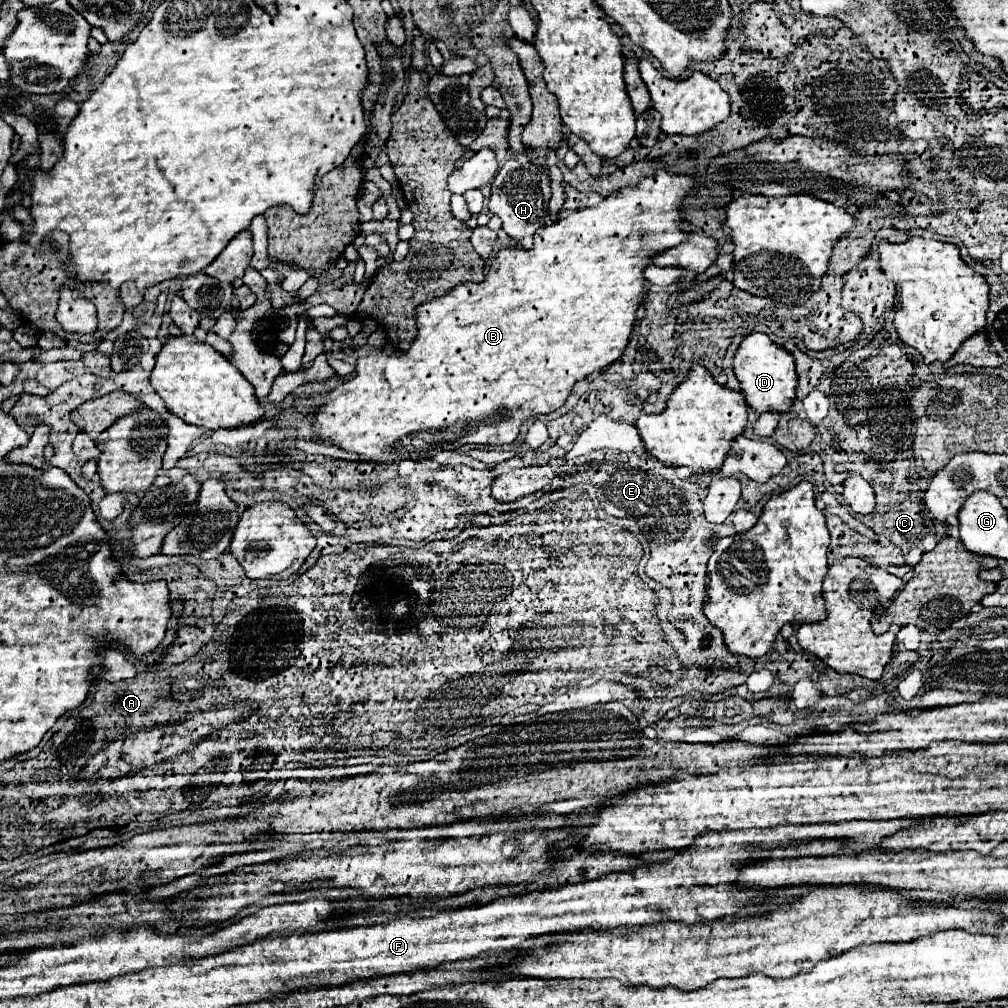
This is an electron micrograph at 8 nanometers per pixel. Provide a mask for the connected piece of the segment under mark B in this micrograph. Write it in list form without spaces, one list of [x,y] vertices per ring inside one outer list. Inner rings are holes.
[[[655,169],[653,175],[641,179],[637,185],[627,185],[627,187],[611,193],[597,207],[575,211],[575,213],[563,217],[561,221],[557,221],[555,225],[547,225],[547,227],[539,229],[531,251],[525,251],[519,247],[501,249],[497,259],[493,259],[483,283],[473,283],[473,285],[463,283],[463,285],[455,287],[453,291],[449,291],[445,297],[433,299],[433,301],[417,307],[417,327],[419,327],[417,333],[419,335],[407,353],[385,355],[385,351],[379,349],[377,353],[361,357],[355,367],[357,375],[353,379],[345,381],[343,385],[339,385],[337,389],[329,391],[327,403],[315,411],[313,431],[321,433],[323,439],[333,441],[337,447],[341,447],[349,453],[361,455],[365,459],[373,459],[375,463],[383,463],[383,465],[395,463],[401,459],[415,459],[415,461],[421,457],[431,459],[441,449],[455,451],[457,447],[463,447],[463,445],[509,445],[509,443],[513,443],[519,437],[519,429],[525,419],[531,419],[531,417],[537,417],[543,413],[553,413],[555,409],[559,409],[567,401],[567,397],[571,395],[577,381],[591,375],[593,371],[605,369],[607,365],[615,363],[623,355],[623,351],[629,343],[631,331],[639,319],[637,311],[643,301],[641,295],[647,293],[643,271],[645,271],[645,267],[651,265],[651,259],[655,255],[663,253],[663,249],[671,249],[671,247],[677,247],[687,241],[687,233],[689,233],[685,229],[687,219],[681,211],[683,211],[683,199],[693,197],[695,193],[697,193],[697,189],[695,189],[695,181],[691,175],[679,175],[679,173],[671,173],[667,169]]]

